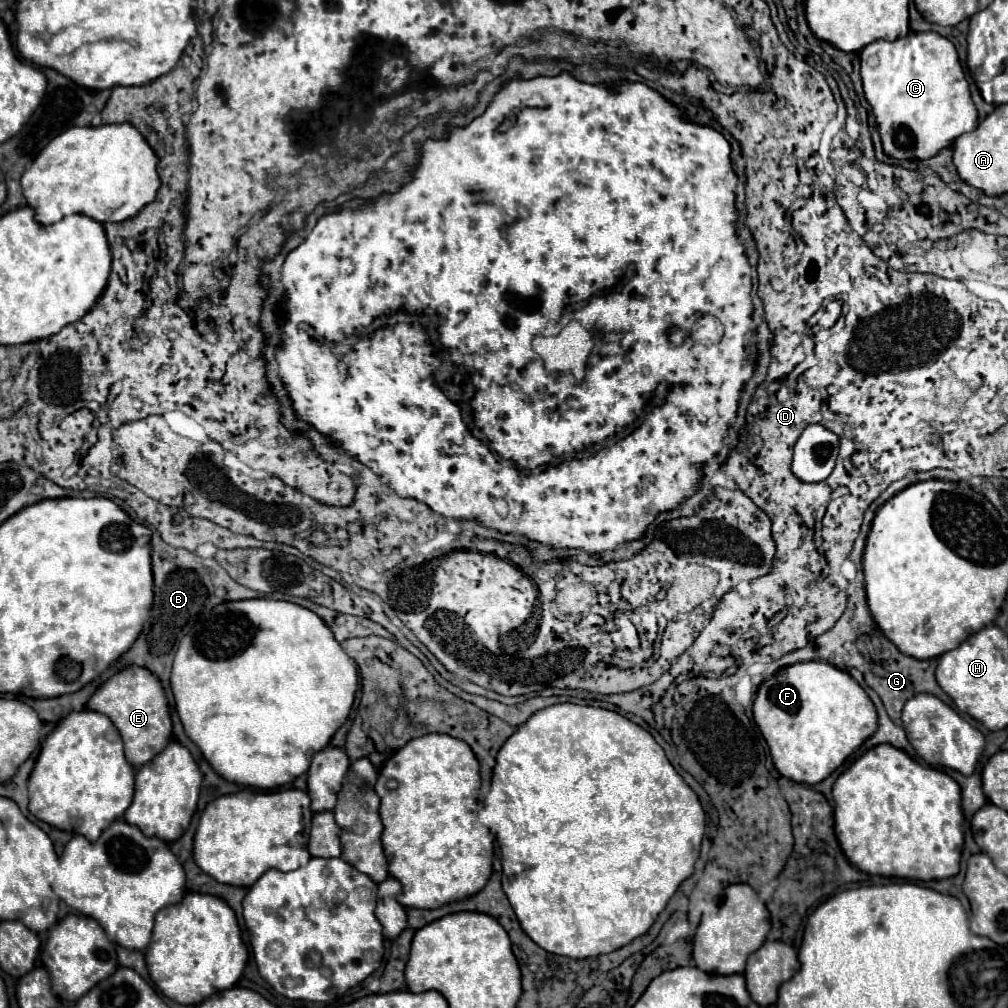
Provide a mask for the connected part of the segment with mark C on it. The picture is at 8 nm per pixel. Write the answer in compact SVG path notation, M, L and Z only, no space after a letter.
M912 32L894 42L876 40L860 52L864 96L876 116L884 152L898 160L932 158L938 150L978 126L954 44L936 32Z

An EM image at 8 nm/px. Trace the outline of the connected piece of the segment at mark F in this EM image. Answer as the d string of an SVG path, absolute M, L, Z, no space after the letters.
M822 660L786 666L764 680L752 714L770 748L774 768L802 784L818 784L828 778L878 726L876 708L862 686L846 670Z

